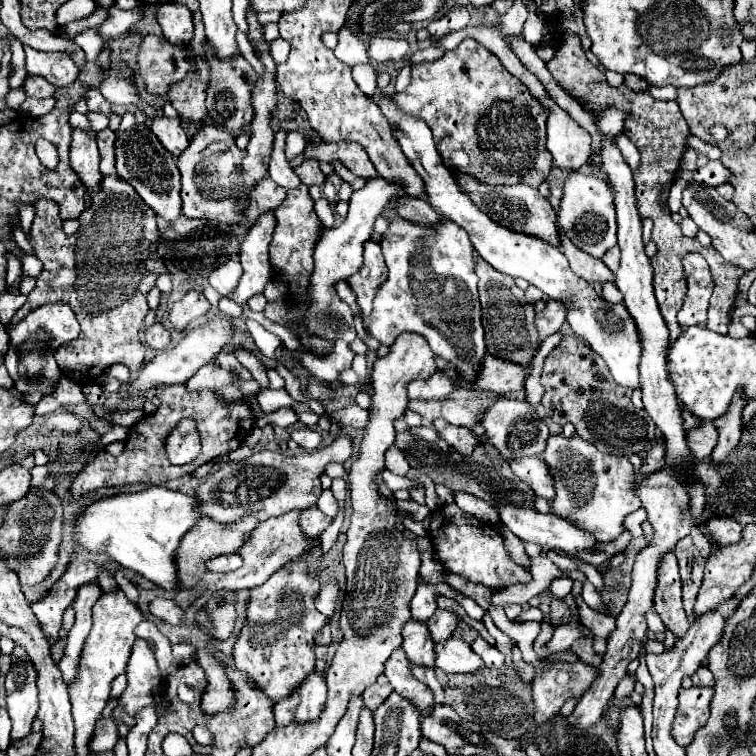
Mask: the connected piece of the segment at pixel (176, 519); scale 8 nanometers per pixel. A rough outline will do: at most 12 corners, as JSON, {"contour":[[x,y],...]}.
{"contour":[[165,486],[81,508],[73,534],[175,596],[173,554],[199,522]]}

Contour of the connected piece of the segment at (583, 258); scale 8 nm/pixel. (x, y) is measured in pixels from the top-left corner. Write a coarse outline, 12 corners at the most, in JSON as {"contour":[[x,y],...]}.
{"contour":[[561,230],[561,252],[583,280],[603,286],[615,274],[579,250]]}

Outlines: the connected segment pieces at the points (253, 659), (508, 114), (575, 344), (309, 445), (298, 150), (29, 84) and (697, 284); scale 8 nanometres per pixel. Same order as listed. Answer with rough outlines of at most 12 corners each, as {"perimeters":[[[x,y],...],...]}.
{"perimeters":[[[305,558],[251,590],[233,666],[273,702],[315,670]],[[471,38],[395,96],[447,168],[539,188],[547,110]],[[563,336],[545,358],[553,422],[609,454],[647,450],[647,420],[603,358]],[[308,427],[294,430],[290,439],[311,452],[322,435]],[[291,132],[285,148],[287,160],[291,162],[303,154],[303,134]],[[27,76],[23,88],[27,96],[53,96],[55,86],[45,78]],[[687,254],[689,292],[677,314],[684,326],[701,326],[713,290],[709,266]]]}

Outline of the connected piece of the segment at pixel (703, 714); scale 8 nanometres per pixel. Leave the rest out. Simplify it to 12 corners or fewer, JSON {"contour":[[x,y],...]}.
{"contour":[[712,687],[679,690],[671,736],[689,746],[711,714]]}

